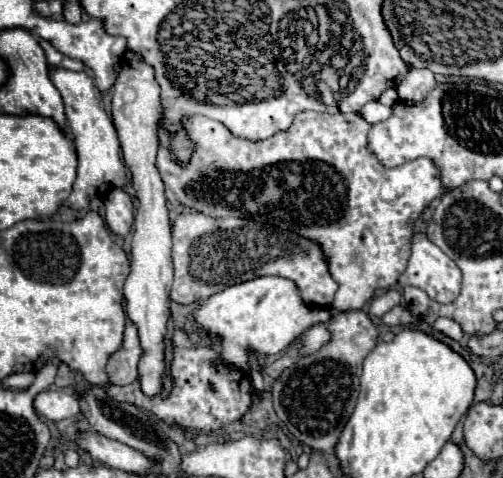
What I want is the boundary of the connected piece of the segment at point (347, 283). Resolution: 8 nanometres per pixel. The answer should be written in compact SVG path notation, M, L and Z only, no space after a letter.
M300 112L292 126L288 130L280 130L276 132L274 136L270 136L268 140L258 140L258 142L252 142L252 140L246 140L246 138L238 138L234 136L222 122L216 122L216 120L210 120L206 116L184 116L182 118L182 130L186 132L186 136L192 140L194 148L192 148L192 156L188 162L178 162L174 156L172 156L172 150L170 148L160 148L158 150L158 170L162 174L162 180L166 184L166 196L168 196L168 202L178 202L186 208L192 208L192 210L198 210L206 216L234 216L234 218L248 218L248 220L254 220L254 222L260 222L260 224L268 224L268 226L274 226L274 228L282 228L282 230L290 230L302 238L308 238L312 242L316 242L320 248L322 248L322 254L328 262L328 272L330 276L338 282L338 292L334 296L334 304L330 308L332 314L340 314L340 312L346 312L346 310L358 310L362 308L368 300L372 300L372 296L376 294L376 290L380 288L390 288L398 276L406 270L406 262L408 262L408 256L410 256L410 244L412 244L412 232L414 232L414 224L416 220L420 218L420 214L424 212L424 208L434 200L438 198L440 194L444 194L444 184L442 184L442 172L440 168L430 160L430 158L416 158L412 162L406 162L402 166L396 166L396 168L384 168L368 150L366 150L366 136L368 136L368 130L370 130L370 124L360 116L360 114L324 114L324 112Z

